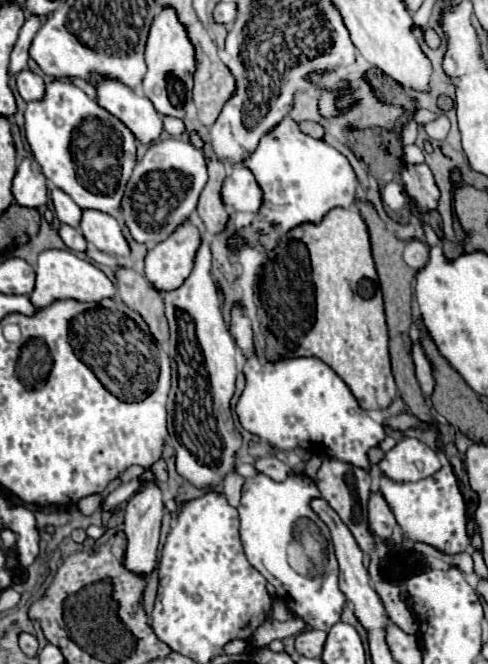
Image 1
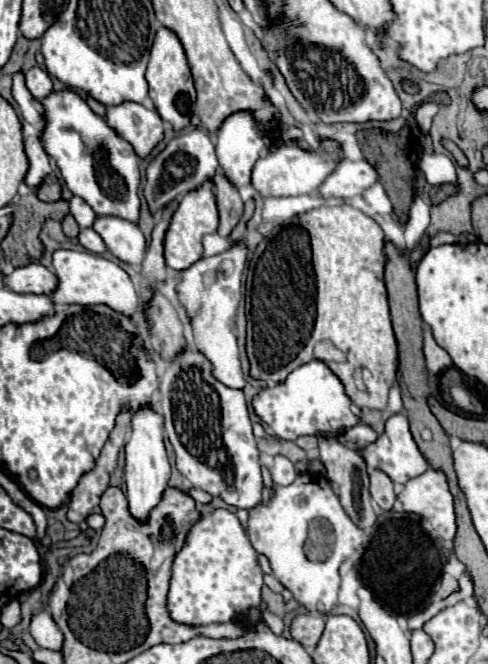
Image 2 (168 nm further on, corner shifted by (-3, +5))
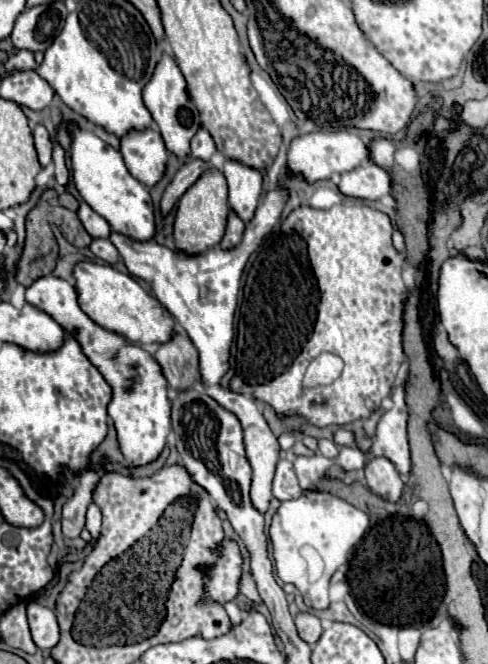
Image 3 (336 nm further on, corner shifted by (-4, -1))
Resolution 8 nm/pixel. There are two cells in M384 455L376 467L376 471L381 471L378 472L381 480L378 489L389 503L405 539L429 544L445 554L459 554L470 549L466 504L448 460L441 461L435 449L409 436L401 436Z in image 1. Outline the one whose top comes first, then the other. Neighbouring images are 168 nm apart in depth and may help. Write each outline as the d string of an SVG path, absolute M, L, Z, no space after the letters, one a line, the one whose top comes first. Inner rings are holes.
M401 436L384 455L376 471L381 471L379 475L395 483L420 481L431 477L442 467L437 451L414 437Z
M448 460L442 461L442 467L439 468L437 473L431 475L431 477L420 479L420 481L395 483L395 481L391 481L391 479L382 475L379 475L378 478L381 480L381 485L378 485L378 489L381 491L383 498L389 503L393 516L395 516L396 524L401 527L405 539L429 544L445 554L459 554L470 549L471 539L466 528L466 504L463 500L462 492L460 492L458 480Z

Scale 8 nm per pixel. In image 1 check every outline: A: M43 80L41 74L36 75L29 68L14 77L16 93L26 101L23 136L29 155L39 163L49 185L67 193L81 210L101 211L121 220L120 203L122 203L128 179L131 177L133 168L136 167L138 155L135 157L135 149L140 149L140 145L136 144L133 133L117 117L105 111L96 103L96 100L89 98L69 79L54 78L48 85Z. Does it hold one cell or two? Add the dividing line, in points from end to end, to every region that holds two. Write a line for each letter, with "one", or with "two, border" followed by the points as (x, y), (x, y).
A: two, border (46, 85), (44, 95), (41, 98), (30, 100), (26, 103)

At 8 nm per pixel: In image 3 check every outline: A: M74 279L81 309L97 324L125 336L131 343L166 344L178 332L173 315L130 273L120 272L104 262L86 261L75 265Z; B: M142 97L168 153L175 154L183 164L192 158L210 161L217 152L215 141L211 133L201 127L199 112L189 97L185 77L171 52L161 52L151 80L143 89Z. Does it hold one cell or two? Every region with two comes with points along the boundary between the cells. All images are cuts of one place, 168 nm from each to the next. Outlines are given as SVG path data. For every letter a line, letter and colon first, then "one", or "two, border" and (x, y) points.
A: one
B: two, border (200, 126), (189, 143), (190, 155), (192, 157)

